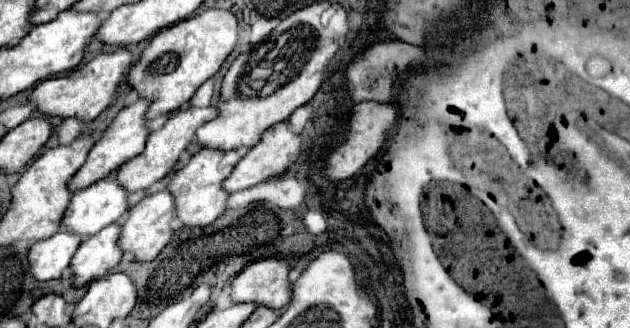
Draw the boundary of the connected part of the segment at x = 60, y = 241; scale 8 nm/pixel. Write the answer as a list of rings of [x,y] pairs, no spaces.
[[[59,231],[49,239],[37,241],[29,249],[31,271],[37,281],[59,279],[61,273],[71,265],[71,259],[81,245],[83,237],[71,231]]]

